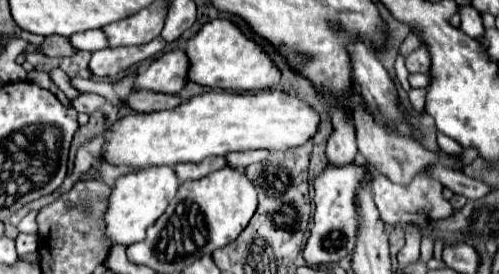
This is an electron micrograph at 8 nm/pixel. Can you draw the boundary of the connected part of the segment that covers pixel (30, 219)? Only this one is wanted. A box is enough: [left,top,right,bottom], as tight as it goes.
[19,210,37,234]

